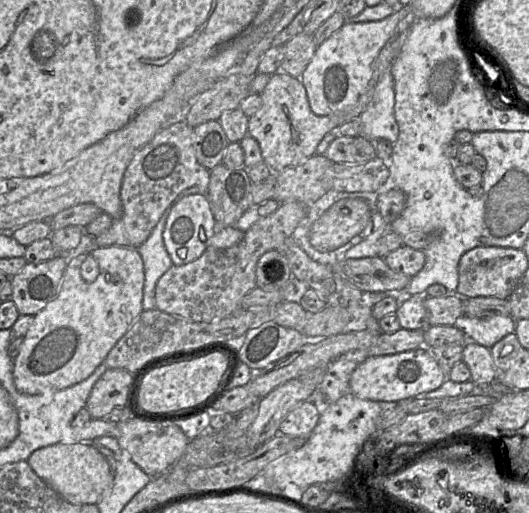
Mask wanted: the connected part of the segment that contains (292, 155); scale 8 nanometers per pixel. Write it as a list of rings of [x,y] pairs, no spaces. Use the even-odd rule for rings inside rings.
[[[279,71],[272,74],[260,94],[261,106],[254,115],[249,117],[248,135],[258,142],[263,162],[274,173],[278,173],[288,167],[299,165],[316,155],[317,146],[323,137],[343,123],[359,118],[373,94],[374,86],[371,85],[370,79],[368,90],[360,96],[355,105],[328,116],[317,116],[311,111],[306,89],[300,78]]]

